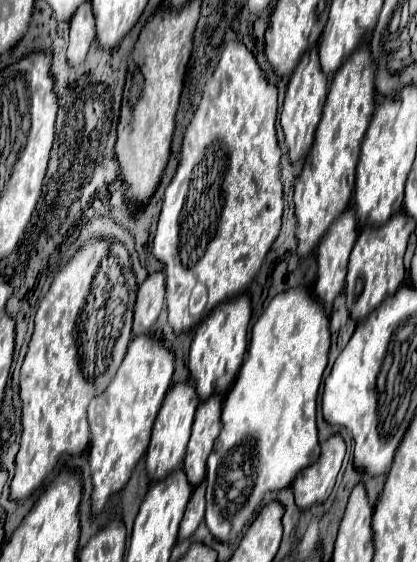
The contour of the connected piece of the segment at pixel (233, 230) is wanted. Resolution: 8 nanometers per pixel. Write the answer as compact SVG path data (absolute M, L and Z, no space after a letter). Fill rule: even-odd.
M229 42L221 54L221 60L213 72L213 76L207 80L199 108L195 110L185 134L183 134L183 144L181 144L181 156L179 156L179 166L177 174L173 176L171 184L165 190L165 200L157 224L157 232L153 238L153 254L159 262L165 266L165 276L167 276L167 310L169 310L169 326L175 332L185 332L193 330L211 310L205 310L203 314L194 316L189 309L189 302L193 295L195 284L205 284L209 298L235 298L243 294L249 286L249 282L255 278L259 272L271 244L279 236L281 230L281 212L283 212L283 184L281 184L281 172L279 172L279 160L281 160L281 150L277 146L277 136L275 136L275 118L277 118L277 88L269 86L265 80L261 68L257 66L255 56L245 48L241 42ZM217 138L227 138L227 148L231 150L231 162L227 162L227 174L223 178L223 192L225 192L225 206L223 206L223 216L219 218L217 234L207 242L207 254L191 266L191 270L183 270L179 266L179 234L163 234L163 230L173 230L173 212L181 212L183 198L187 196L187 186L191 180L191 168L199 164L199 158L203 158L203 150L217 140Z

